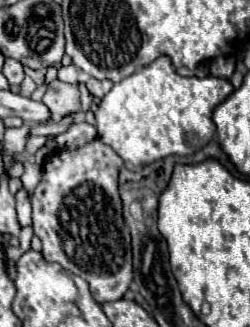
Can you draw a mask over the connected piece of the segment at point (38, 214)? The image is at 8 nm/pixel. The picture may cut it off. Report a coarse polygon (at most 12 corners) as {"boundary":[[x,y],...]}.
{"boundary":[[56,149],[32,195],[42,257],[98,303],[132,283],[124,161]]}

